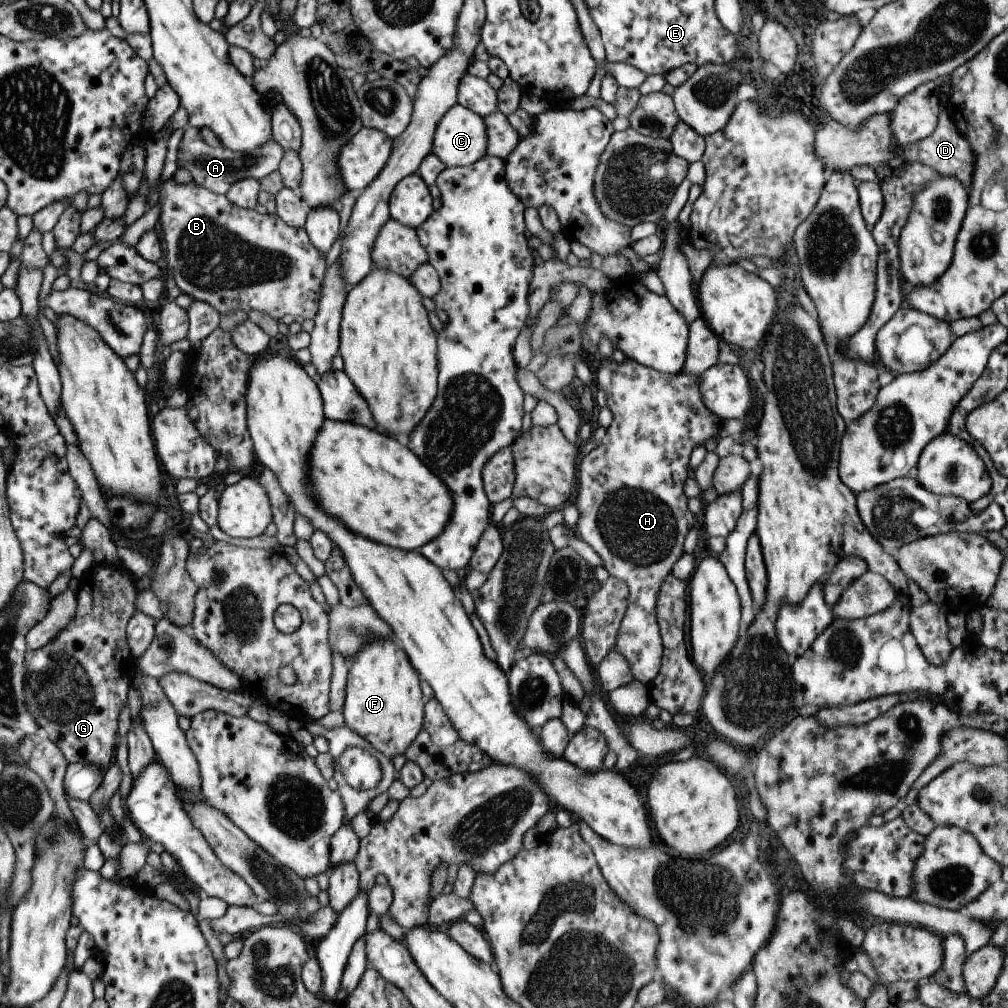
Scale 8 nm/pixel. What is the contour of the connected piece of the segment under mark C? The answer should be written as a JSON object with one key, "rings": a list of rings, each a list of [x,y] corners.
{"rings":[[[455,104],[437,122],[437,127],[432,137],[430,153],[444,167],[456,168],[471,165],[473,162],[477,162],[479,158],[483,158],[485,156],[485,146],[487,146],[487,132],[485,132],[483,118],[477,116],[471,110]]]}

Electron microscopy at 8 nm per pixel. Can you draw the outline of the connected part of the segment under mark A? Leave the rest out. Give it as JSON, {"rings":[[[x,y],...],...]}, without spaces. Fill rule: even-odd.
{"rings":[[[187,126],[183,130],[183,136],[181,136],[179,148],[177,148],[177,160],[182,168],[189,172],[192,180],[198,186],[203,186],[206,190],[221,195],[225,195],[227,188],[239,180],[252,177],[259,181],[269,172],[274,172],[278,168],[281,156],[283,156],[283,150],[279,144],[274,142],[272,137],[267,142],[254,147],[251,152],[231,152],[219,144],[208,146],[200,139],[198,129],[191,126]]]}

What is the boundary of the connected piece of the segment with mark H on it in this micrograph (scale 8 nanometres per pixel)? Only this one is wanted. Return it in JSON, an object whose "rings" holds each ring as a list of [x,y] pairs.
{"rings":[[[625,357],[620,365],[612,359],[605,359],[595,368],[593,386],[593,391],[604,391],[605,404],[612,420],[597,448],[578,458],[574,482],[577,490],[573,492],[570,503],[575,506],[579,516],[571,530],[599,556],[602,567],[610,576],[625,582],[628,606],[614,637],[614,650],[629,664],[633,679],[649,686],[657,675],[662,654],[655,613],[657,592],[673,564],[682,556],[685,536],[693,525],[694,516],[689,513],[683,494],[689,456],[694,448],[703,446],[706,440],[718,438],[721,418],[711,414],[701,402],[699,376],[683,370],[661,373],[641,366],[631,358]]]}

